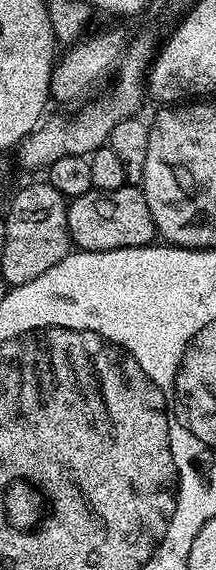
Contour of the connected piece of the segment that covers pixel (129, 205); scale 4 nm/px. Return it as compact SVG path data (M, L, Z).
M126 186L110 192L94 190L72 197L68 206L69 238L80 251L106 252L124 248L147 248L158 239L155 218L151 218L151 206L147 206L147 198L140 187Z

